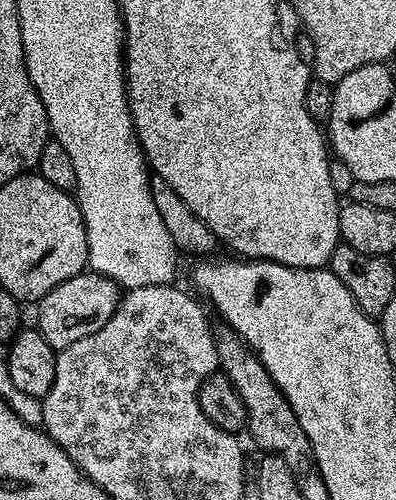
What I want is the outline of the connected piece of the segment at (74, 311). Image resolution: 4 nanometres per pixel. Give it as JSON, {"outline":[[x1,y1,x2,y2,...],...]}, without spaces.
{"outline":[[93,271,77,273,72,279,48,291,48,295,44,295,42,300,37,302,36,328,44,335,44,339,48,339,55,351,67,349,72,343,76,343,76,339,84,339,100,331,100,327,104,327,104,323,112,319,119,300,120,287,112,279]]}

